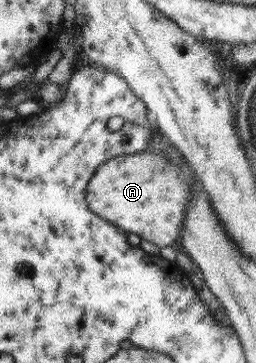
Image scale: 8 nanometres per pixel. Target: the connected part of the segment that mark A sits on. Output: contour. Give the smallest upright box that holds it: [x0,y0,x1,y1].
[85,150,195,248]

